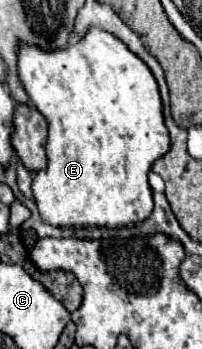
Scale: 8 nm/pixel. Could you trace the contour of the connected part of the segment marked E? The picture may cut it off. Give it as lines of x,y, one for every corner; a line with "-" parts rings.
90,26
90,30
82,38
78,38
76,42
68,42
64,48
46,50
42,46
18,42
18,74
20,74
20,80
22,80
28,96
30,96
30,102
48,120
48,144
46,144
48,168
40,170
32,182
34,198
36,198
42,220
52,226
108,226
108,228
116,228
116,226
136,224
136,222
142,222
144,218
148,218
152,212
152,206
154,206
152,204
152,188
148,184
148,172
150,172
152,164
170,150
170,138
168,138
168,130
166,130
164,116
162,116
162,100
160,100
158,84
156,84
150,68
120,38
116,38
108,30
102,30
100,26

